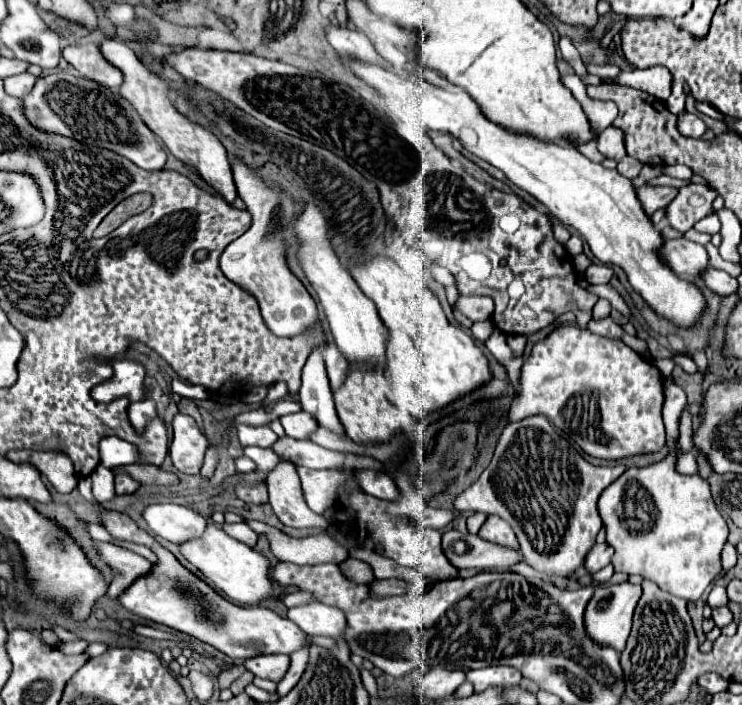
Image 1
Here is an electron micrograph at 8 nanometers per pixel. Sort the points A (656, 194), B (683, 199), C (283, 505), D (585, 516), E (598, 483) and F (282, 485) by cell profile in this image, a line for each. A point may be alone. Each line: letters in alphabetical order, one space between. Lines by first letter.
A
B
C F
D E

